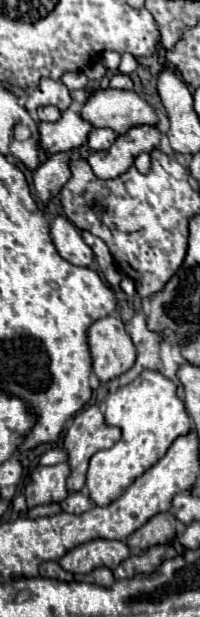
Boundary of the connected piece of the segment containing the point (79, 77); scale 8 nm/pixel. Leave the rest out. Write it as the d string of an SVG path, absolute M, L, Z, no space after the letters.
M69 72L61 78L61 82L69 88L69 90L77 90L77 88L85 88L87 86L87 76L83 72Z

